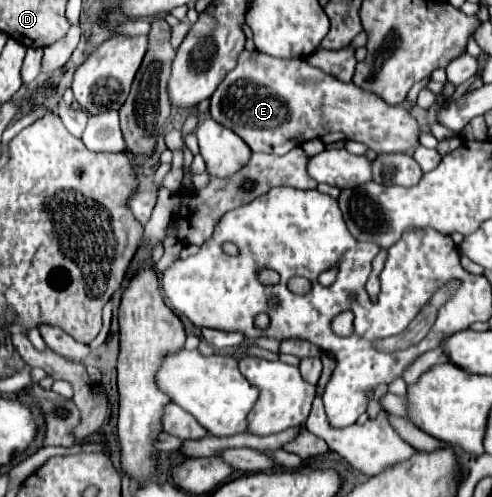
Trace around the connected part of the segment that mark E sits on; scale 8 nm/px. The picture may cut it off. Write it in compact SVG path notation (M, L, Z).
M244 50L238 56L236 68L226 74L224 82L210 98L210 116L236 132L252 152L268 152L278 156L290 152L294 146L300 146L304 140L320 138L328 132L344 132L348 140L362 142L374 152L408 152L418 144L420 134L418 122L402 106L388 106L372 92L364 92L352 82L344 84L310 66L306 60L280 60L258 50Z

